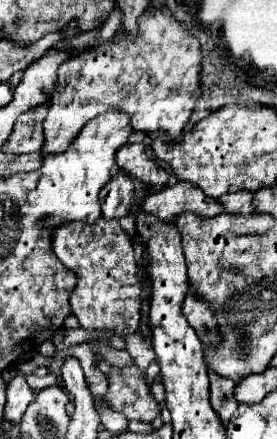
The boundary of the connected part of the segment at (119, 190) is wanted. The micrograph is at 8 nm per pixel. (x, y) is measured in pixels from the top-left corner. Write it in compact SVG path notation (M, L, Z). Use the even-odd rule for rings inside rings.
M117 170L117 176L107 182L99 192L101 202L101 214L105 218L123 218L129 216L129 206L133 204L135 194L135 182L131 176L123 176Z

